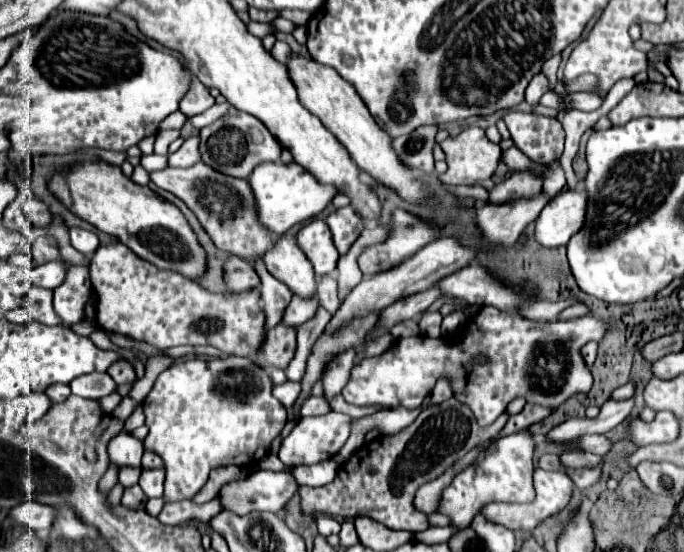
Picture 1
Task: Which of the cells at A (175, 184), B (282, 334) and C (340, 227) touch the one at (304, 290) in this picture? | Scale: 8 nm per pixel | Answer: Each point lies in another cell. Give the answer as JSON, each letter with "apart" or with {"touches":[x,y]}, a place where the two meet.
{"A":{"touches":[271,249]},"B":"apart","C":"apart"}

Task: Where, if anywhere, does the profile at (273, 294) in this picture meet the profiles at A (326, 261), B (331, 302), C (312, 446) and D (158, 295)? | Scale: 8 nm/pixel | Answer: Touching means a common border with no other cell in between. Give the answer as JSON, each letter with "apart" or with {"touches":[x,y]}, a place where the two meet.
{"A":"apart","B":"apart","C":"apart","D":{"touches":[262,309]}}

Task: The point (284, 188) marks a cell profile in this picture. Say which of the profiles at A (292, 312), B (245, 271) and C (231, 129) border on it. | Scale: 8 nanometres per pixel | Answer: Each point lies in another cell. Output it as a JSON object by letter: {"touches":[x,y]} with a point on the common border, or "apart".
{"A":"apart","B":"apart","C":{"touches":[260,164]}}

